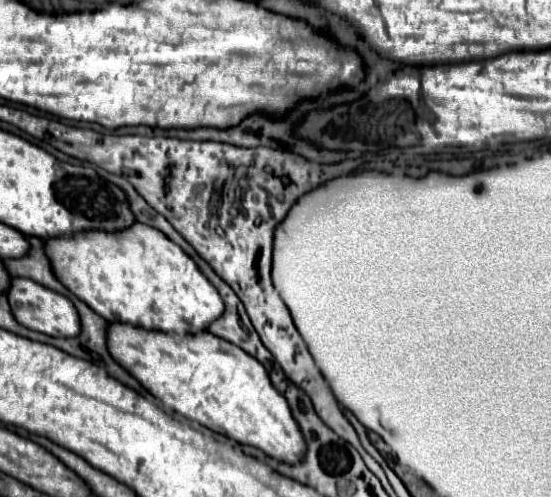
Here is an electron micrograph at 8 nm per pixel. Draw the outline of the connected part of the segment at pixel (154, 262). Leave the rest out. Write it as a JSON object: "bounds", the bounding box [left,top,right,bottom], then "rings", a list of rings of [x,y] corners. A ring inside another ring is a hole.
{"bounds":[46,222,224,332],"rings":[[[134,222],[130,230],[114,234],[102,234],[102,230],[90,230],[90,234],[78,234],[78,238],[46,238],[46,256],[54,266],[54,276],[70,288],[74,296],[86,302],[106,322],[132,322],[144,328],[172,330],[172,332],[200,332],[222,316],[224,302],[206,276],[198,270],[194,260],[160,230]]]}

